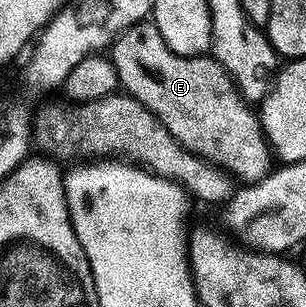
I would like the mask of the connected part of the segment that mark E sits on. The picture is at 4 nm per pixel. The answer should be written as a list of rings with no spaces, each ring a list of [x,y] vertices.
[[[148,18],[138,20],[115,39],[109,49],[109,59],[119,75],[119,88],[148,108],[182,148],[222,168],[244,185],[256,184],[273,171],[273,153],[263,136],[256,109],[240,96],[231,76],[215,61],[214,56],[178,56],[169,50],[169,46],[165,46],[154,19]]]

